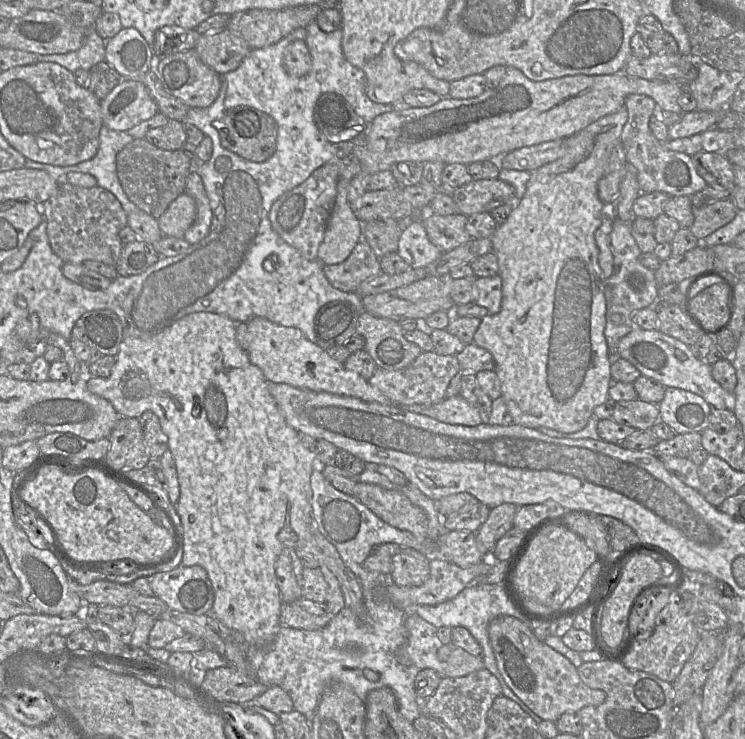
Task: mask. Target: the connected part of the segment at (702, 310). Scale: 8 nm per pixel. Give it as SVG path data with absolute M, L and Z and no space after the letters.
M719 281L691 298L689 312L705 329L717 330L727 319L727 295L727 286Z

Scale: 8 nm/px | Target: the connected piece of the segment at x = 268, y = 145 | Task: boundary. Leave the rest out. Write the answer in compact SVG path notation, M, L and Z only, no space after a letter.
M237 106L225 111L222 117L212 122L218 131L223 148L252 161L263 162L276 150L278 125L269 114L251 106Z

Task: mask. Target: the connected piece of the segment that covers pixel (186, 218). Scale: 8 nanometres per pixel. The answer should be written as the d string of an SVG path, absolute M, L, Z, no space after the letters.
M188 194L179 195L158 219L159 229L165 236L184 238L196 216L195 200Z

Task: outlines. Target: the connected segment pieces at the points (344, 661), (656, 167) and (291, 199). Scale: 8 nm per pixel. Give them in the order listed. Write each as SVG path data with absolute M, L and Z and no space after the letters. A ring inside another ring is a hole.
M375 595L373 599L364 600L366 615L364 620L354 613L342 609L334 615L331 621L319 630L303 630L280 625L274 641L267 648L249 646L247 659L257 677L266 687L279 686L286 691L292 699L294 710L306 716L311 722L318 703L330 683L338 682L349 685L355 694L366 701L370 691L389 687L393 690L400 714L409 722L413 722L422 715L423 703L417 698L414 681L419 669L402 665L397 659L397 651L406 641L406 627L404 619L407 614L397 609L390 601ZM365 669L373 670L379 674L377 681L370 681L363 673Z
M630 94L625 99L625 108L628 112L628 120L622 130L621 144L627 162L637 171L637 180L642 193L664 192L670 197L690 197L708 185L698 174L691 156L668 150L651 133L650 117L656 115L659 110L652 98L642 94Z
M334 159L317 168L302 184L277 199L269 213L274 231L307 260L318 259L318 249L325 235L337 195L341 162Z

